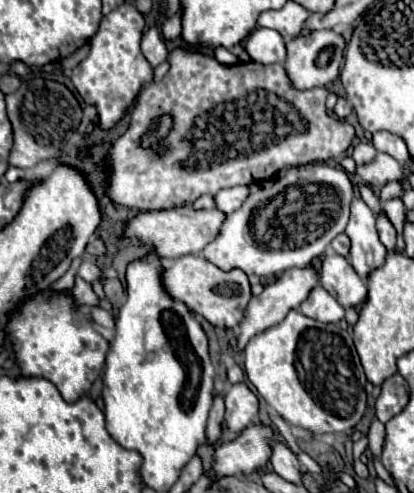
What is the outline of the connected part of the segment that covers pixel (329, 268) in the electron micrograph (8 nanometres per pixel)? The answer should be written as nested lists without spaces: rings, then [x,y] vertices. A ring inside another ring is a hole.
[[[336,253],[324,257],[320,269],[320,285],[330,295],[336,295],[336,299],[340,299],[340,305],[344,309],[360,307],[368,293],[366,283],[356,275],[346,257]]]

